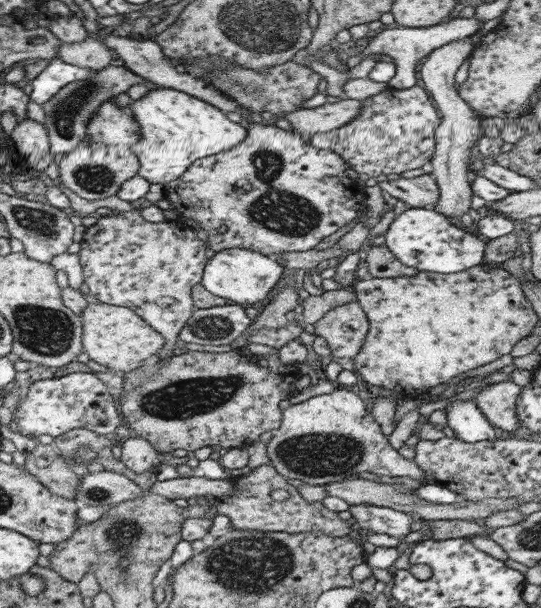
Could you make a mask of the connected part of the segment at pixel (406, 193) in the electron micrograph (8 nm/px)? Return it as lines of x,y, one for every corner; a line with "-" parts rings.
429,172
414,178
399,178
378,183
382,190
410,207
435,205
439,198
439,187
434,176

